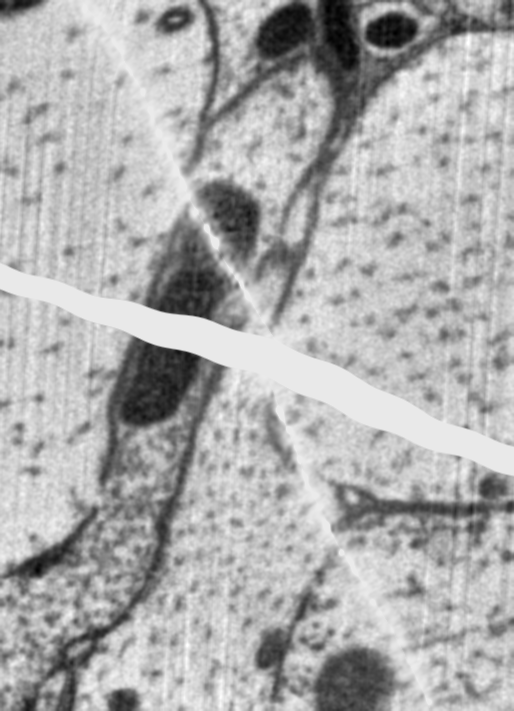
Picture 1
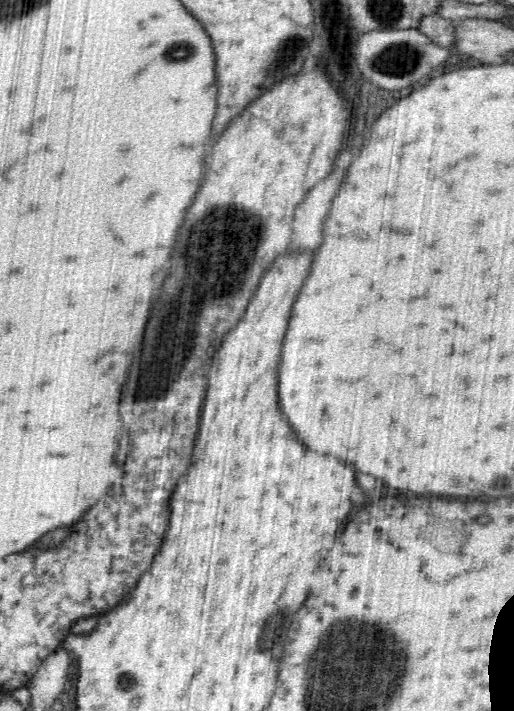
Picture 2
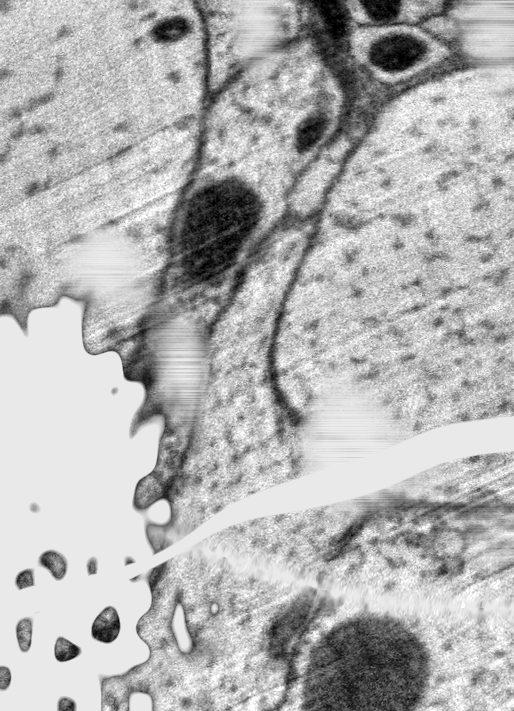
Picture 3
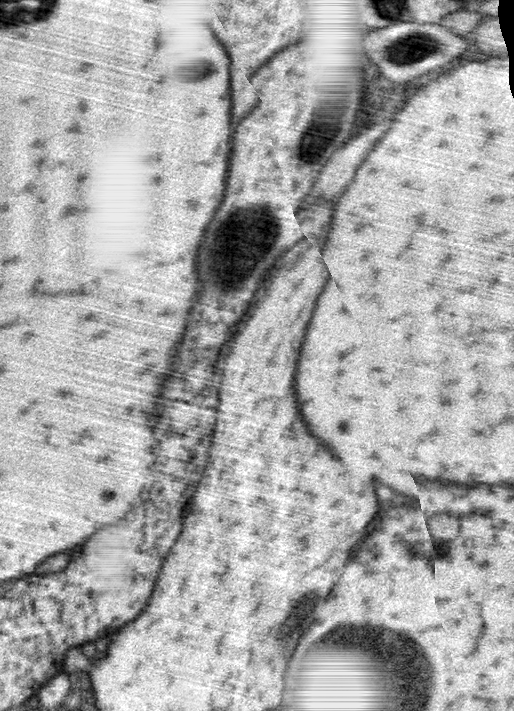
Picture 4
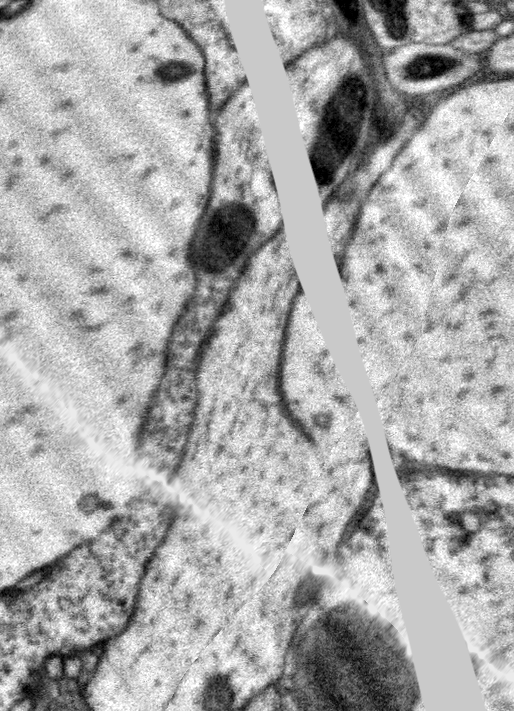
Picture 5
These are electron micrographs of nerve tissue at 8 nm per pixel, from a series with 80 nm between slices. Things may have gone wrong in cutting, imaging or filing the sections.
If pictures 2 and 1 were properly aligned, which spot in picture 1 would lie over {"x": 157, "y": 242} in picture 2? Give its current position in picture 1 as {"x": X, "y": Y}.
{"x": 167, "y": 229}

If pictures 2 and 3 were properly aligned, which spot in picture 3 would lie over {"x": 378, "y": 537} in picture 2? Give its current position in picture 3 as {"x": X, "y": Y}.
{"x": 375, "y": 547}

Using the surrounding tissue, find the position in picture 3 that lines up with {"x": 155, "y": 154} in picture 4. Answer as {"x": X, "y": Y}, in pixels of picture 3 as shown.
{"x": 138, "y": 120}

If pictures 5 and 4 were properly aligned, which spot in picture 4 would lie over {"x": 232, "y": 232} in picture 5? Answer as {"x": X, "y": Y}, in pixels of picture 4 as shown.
{"x": 253, "y": 234}

